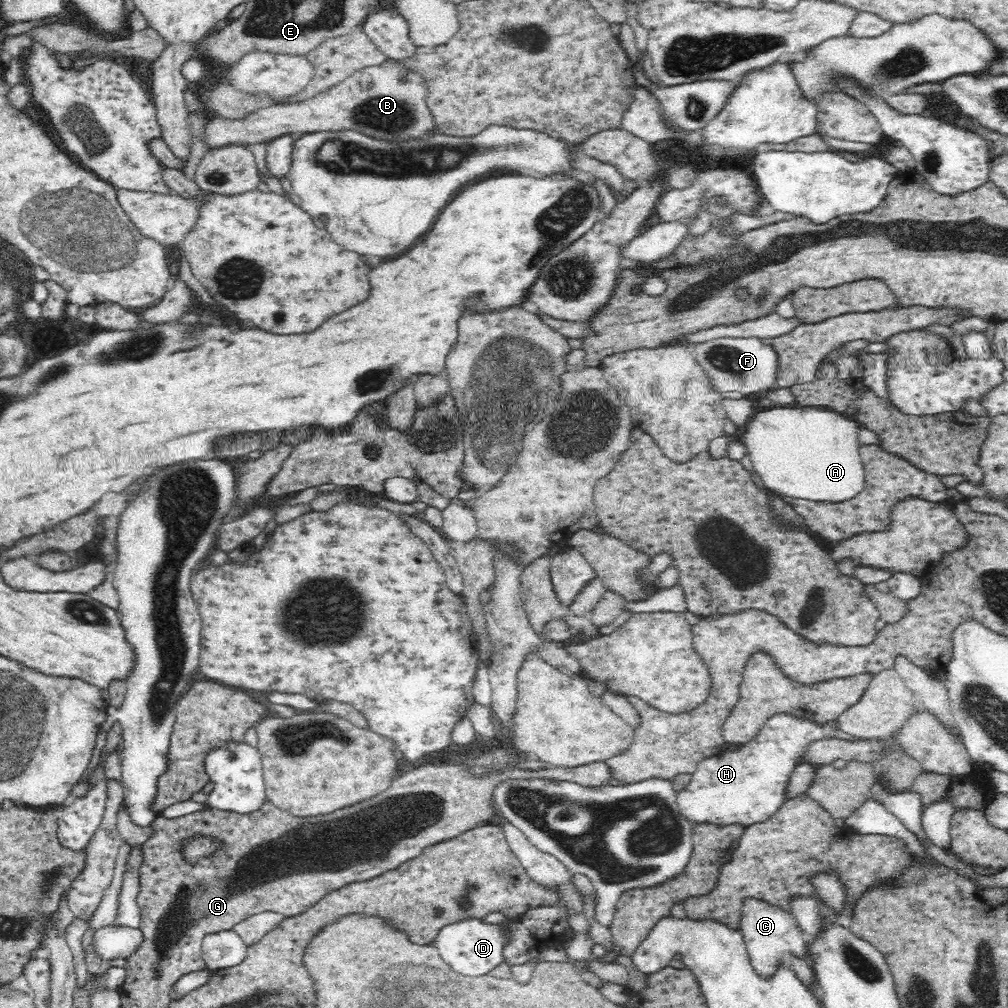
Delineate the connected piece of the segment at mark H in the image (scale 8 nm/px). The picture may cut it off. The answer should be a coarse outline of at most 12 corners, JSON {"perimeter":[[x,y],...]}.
{"perimeter":[[774,713],[677,792],[697,824],[742,829],[785,803],[817,720]]}

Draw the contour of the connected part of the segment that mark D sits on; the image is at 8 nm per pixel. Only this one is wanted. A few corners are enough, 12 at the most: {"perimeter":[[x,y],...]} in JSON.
{"perimeter":[[464,917],[432,944],[459,975],[490,974],[516,934],[511,919]]}

